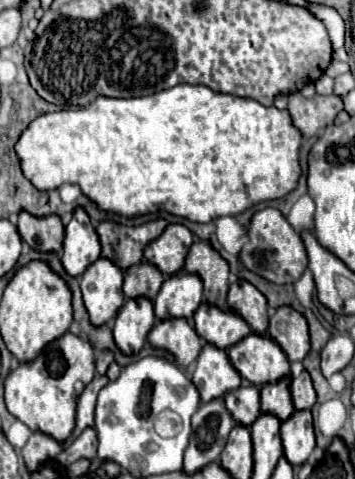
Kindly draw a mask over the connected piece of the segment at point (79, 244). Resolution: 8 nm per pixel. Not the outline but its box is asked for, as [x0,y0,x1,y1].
[61,208,101,278]

